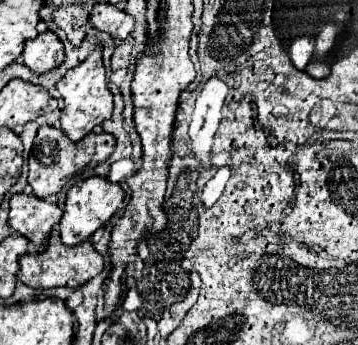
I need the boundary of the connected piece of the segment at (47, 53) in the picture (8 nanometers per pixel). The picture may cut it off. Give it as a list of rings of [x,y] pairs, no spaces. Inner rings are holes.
[[[47,30],[37,38],[25,42],[23,64],[35,74],[43,74],[43,72],[49,72],[51,68],[57,68],[63,62],[63,56],[65,56],[65,50],[61,40],[57,38],[57,34]]]

